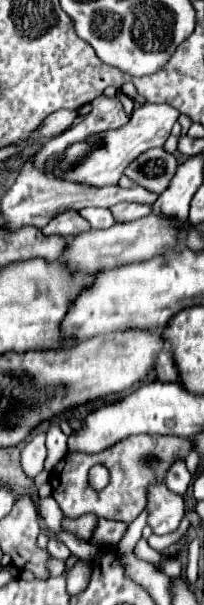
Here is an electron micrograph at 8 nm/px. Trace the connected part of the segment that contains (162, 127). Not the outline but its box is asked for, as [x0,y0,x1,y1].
[50,103,180,187]

